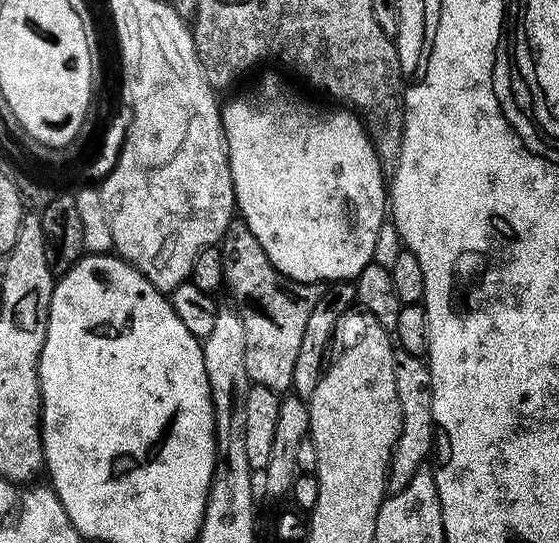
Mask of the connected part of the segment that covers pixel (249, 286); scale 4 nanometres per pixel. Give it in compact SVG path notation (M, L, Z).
M241 220L231 221L230 227L222 236L220 249L224 260L224 286L227 291L230 289L230 294L234 297L234 306L238 309L236 318L244 328L246 371L251 383L275 392L289 391L294 385L292 372L296 368L300 340L304 340L304 328L308 325L308 316L312 316L312 308L316 308L323 287L313 282L297 282L280 273L268 260L264 248L260 248L260 240L256 240L256 236Z

